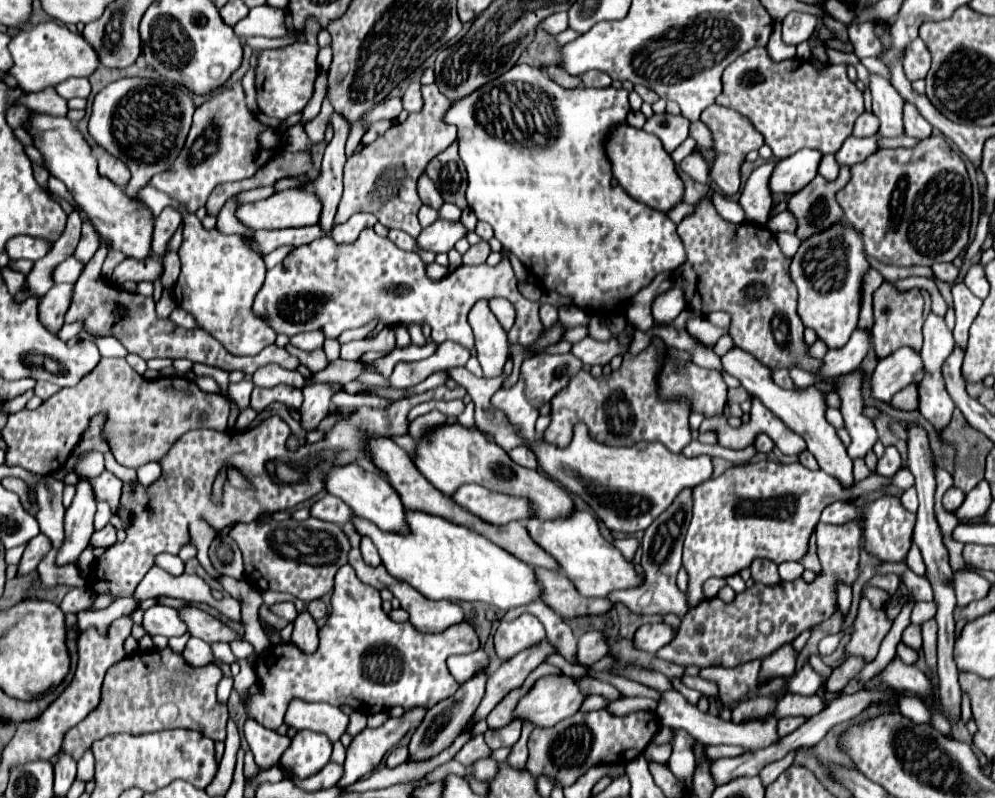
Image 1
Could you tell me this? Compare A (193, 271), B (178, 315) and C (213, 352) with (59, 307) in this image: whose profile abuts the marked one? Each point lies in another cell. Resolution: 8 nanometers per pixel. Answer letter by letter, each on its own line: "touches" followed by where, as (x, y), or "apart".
A: apart
B: apart
C: touches (71, 303)

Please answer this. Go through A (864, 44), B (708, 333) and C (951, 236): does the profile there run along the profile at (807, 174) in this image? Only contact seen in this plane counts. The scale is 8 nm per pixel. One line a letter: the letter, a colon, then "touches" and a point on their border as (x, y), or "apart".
A: apart
B: apart
C: apart

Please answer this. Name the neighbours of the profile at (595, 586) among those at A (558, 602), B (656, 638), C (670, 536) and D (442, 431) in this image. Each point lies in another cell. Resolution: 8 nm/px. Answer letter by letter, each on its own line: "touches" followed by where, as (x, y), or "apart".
A: touches (576, 588)
B: apart
C: touches (626, 588)
D: touches (554, 517)

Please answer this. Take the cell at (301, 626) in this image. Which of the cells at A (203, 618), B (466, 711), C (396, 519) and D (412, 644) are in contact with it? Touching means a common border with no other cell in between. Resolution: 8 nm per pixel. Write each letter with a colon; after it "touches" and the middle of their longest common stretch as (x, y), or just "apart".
A: apart
B: apart
C: apart
D: touches (305, 652)

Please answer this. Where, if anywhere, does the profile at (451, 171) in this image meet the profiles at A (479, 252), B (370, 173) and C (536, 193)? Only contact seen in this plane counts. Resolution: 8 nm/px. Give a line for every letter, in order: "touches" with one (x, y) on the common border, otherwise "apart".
A: apart
B: touches (438, 154)
C: touches (466, 173)

